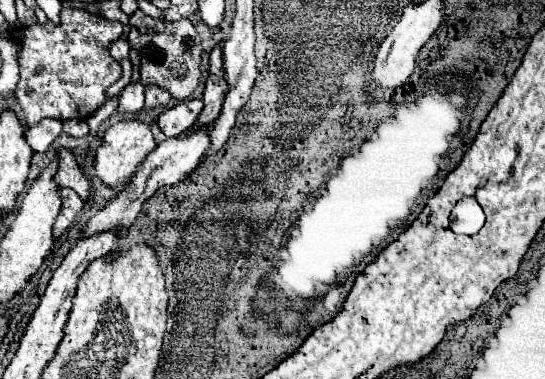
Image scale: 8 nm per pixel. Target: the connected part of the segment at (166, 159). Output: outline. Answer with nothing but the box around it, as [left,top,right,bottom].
[80,125,212,245]

